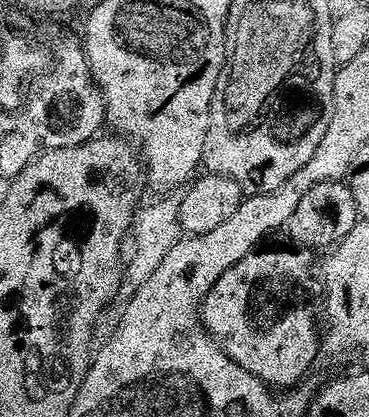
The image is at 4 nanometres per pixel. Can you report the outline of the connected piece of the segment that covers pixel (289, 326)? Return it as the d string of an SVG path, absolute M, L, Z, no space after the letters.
M294 243L275 244L272 248L268 246L260 247L258 250L249 253L237 266L233 266L221 279L213 286L213 290L207 295L207 300L203 303L201 313L201 323L209 333L212 340L227 353L229 359L241 365L246 372L253 374L258 380L275 390L291 390L302 385L307 376L307 371L315 364L315 359L321 356L321 312L315 309L315 284L317 288L317 272L311 269L312 253L308 249L296 246Z

